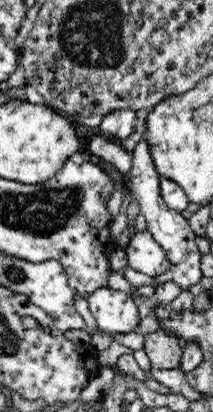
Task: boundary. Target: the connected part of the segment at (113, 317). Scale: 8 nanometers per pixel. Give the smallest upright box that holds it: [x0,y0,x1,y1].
[86,287,140,336]

